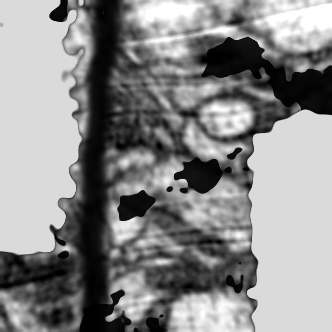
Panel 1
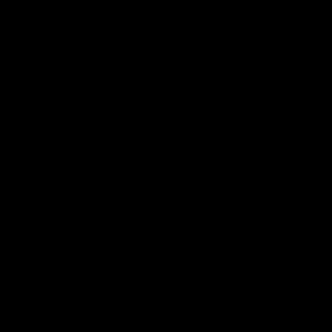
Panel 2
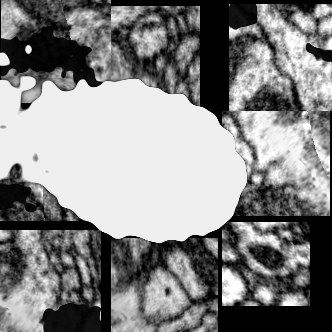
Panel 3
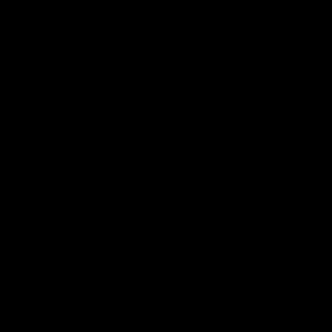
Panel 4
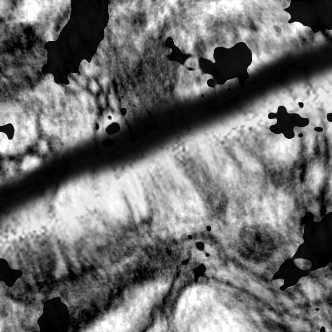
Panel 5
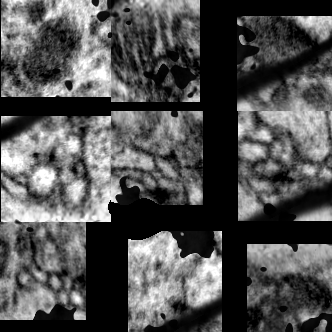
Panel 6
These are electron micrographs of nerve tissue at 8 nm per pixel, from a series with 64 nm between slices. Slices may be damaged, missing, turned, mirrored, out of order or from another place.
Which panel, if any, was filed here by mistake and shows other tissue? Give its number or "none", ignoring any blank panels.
none

